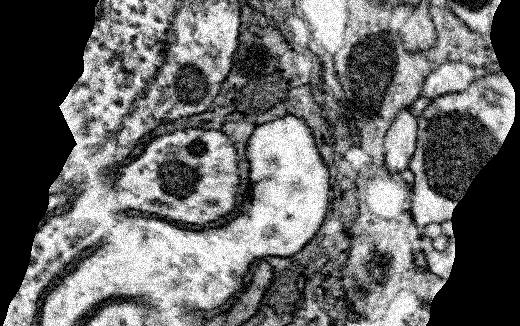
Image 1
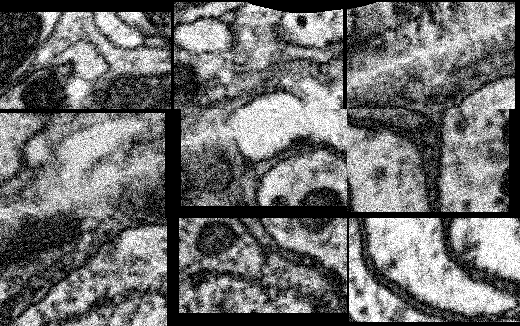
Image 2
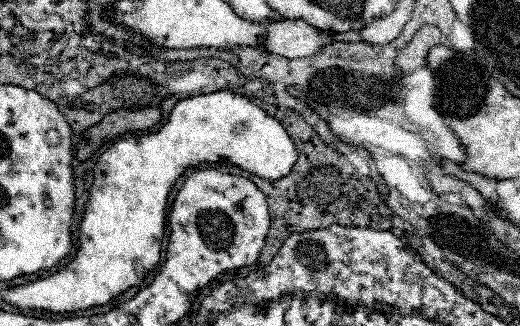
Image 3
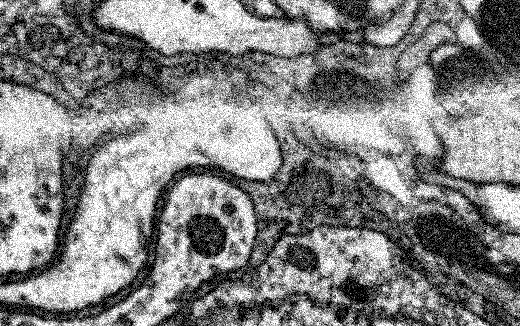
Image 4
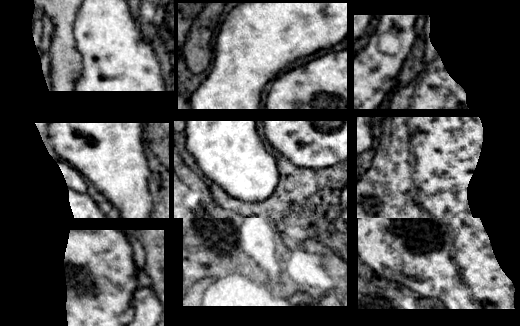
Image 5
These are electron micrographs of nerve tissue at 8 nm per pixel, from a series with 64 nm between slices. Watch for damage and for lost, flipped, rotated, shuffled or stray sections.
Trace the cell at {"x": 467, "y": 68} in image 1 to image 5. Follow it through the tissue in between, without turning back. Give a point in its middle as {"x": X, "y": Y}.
{"x": 148, "y": 310}

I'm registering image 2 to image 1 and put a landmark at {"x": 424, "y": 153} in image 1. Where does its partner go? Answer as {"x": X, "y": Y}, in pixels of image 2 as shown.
{"x": 190, "y": 8}

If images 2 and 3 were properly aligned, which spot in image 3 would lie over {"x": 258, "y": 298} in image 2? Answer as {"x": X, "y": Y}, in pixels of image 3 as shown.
{"x": 274, "y": 314}

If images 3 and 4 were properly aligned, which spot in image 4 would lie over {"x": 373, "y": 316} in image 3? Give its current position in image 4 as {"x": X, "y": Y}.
{"x": 364, "y": 317}

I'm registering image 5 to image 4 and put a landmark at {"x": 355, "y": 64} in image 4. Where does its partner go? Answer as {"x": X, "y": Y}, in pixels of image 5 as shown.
{"x": 190, "y": 247}

